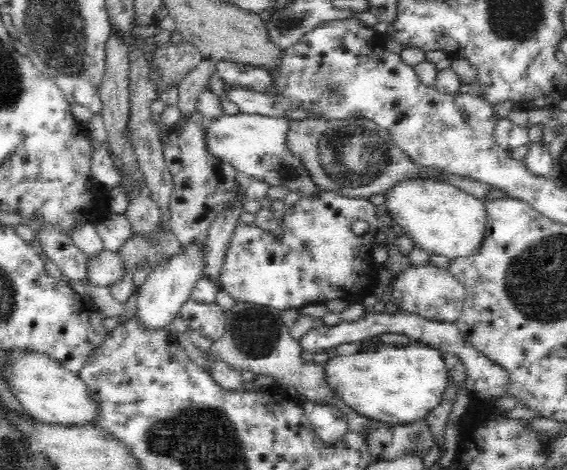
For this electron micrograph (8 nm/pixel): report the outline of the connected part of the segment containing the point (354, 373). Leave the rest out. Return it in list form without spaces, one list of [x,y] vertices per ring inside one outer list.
[[[410,342],[405,346],[384,344],[372,354],[357,352],[351,355],[337,355],[332,353],[331,359],[324,365],[324,371],[326,371],[329,387],[350,408],[374,421],[395,427],[424,422],[432,408],[440,404],[442,394],[448,386],[448,376],[450,376],[448,369],[446,369],[446,363],[444,363],[442,350],[417,342]]]

